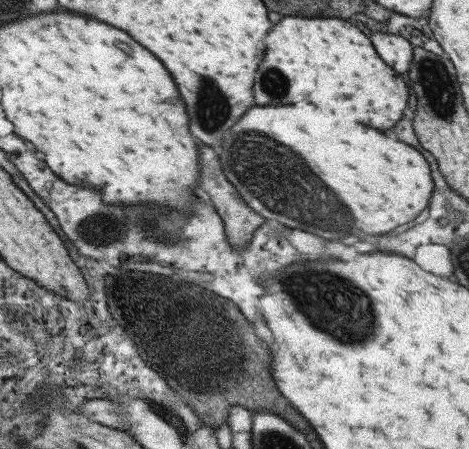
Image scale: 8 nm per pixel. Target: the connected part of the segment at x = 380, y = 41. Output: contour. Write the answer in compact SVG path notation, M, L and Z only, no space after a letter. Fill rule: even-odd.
M370 32L368 38L384 64L394 68L398 74L408 74L412 60L412 46L408 40L404 40L400 34L390 32Z

